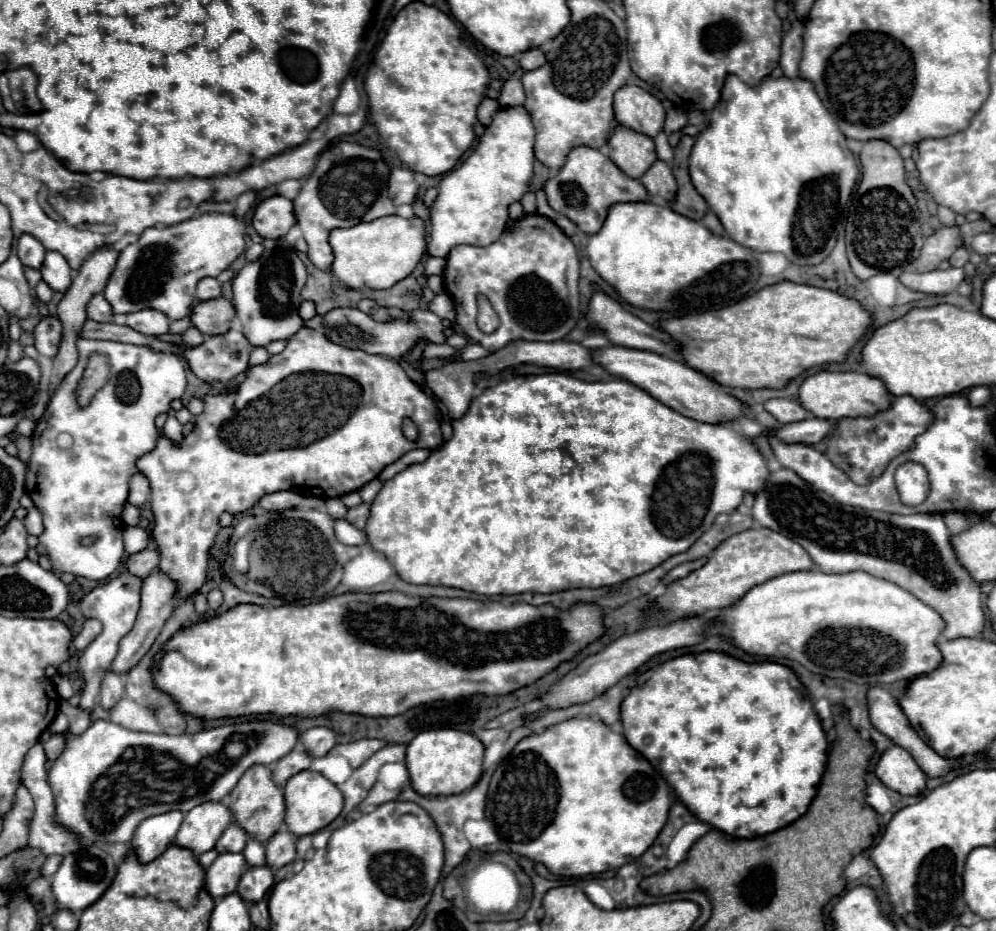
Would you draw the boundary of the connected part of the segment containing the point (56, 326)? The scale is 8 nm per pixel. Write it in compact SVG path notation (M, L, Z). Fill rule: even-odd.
M43 317L33 331L35 337L35 349L41 355L53 357L59 351L59 343L61 343L61 335L63 335L63 327L61 321L57 317Z

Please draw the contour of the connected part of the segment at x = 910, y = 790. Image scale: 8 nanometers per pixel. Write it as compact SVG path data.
M891 745L875 765L875 775L883 785L901 795L921 795L925 791L927 775L919 769L915 759L899 745Z

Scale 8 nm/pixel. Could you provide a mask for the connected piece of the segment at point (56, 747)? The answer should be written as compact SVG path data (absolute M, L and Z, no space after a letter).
M51 735L51 739L43 743L43 749L49 759L57 759L59 753L63 751L63 745L65 745L65 739L61 735Z

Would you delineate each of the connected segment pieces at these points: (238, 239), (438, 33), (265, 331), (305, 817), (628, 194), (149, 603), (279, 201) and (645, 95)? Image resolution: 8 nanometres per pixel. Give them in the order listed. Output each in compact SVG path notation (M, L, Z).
M203 213L165 229L147 229L139 241L121 251L117 267L105 287L113 313L157 309L169 319L183 319L191 313L195 285L203 277L217 277L247 247L245 223L225 213Z
M409 3L395 17L377 59L367 71L371 119L379 135L415 173L441 175L455 167L475 139L477 107L485 99L489 71L459 39L457 23L425 3Z
M285 239L271 243L257 261L245 263L233 279L233 303L237 309L237 319L241 321L243 335L253 347L265 347L271 341L289 339L303 327L303 319L299 317L297 309L307 271L297 255L297 249L279 243L285 243Z
M301 771L293 775L293 779L287 781L285 785L285 805L287 805L287 815L285 823L287 829L301 837L301 835L311 835L323 827L327 827L343 809L343 795L337 785L333 785L327 777L323 777L317 771Z
M575 147L567 157L565 167L547 181L545 193L549 205L561 215L569 217L587 235L593 235L601 229L601 223L605 221L605 215L611 205L649 199L649 193L639 179L635 181L633 177L627 177L607 155L591 147Z
M159 569L143 579L143 585L141 585L141 607L139 607L139 613L137 613L137 619L135 619L133 629L119 641L119 653L117 653L117 657L113 659L113 665L111 665L113 671L117 671L117 673L129 671L149 651L149 647L153 645L153 641L161 633L165 621L173 613L173 607L175 607L175 601L177 601L175 593L177 593L177 583L173 579L169 579Z
M267 197L263 199L253 215L255 231L265 239L279 239L295 225L293 203L287 197Z
M623 85L615 93L617 123L655 137L665 123L665 109L661 101L647 89L637 85Z

